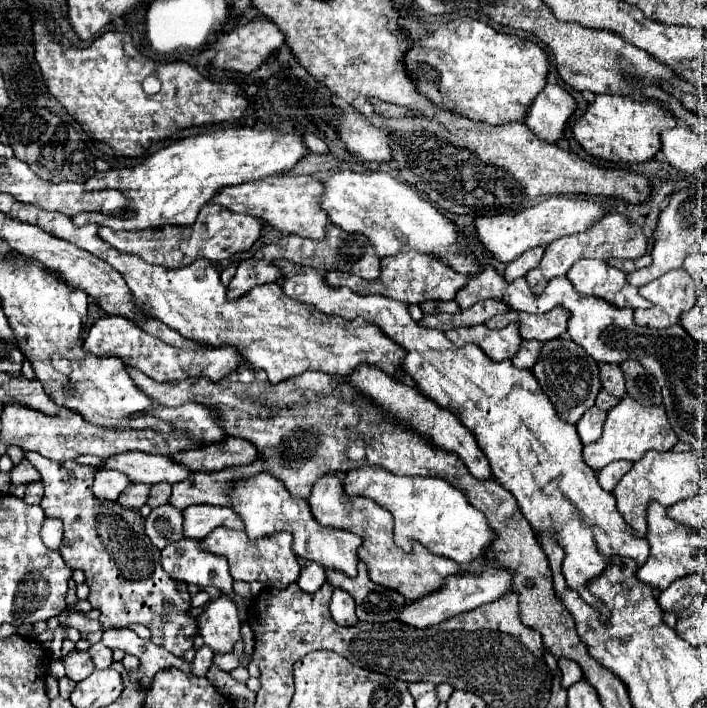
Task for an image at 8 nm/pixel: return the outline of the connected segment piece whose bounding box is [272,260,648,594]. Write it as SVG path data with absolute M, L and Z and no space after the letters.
M274 260L272 262L280 274L282 274L282 290L286 296L312 304L316 310L322 310L328 316L340 316L344 320L354 320L356 316L364 318L366 322L378 326L390 340L394 340L398 346L406 350L406 356L402 360L402 370L412 376L416 382L416 388L422 396L430 398L438 406L450 410L458 416L458 420L474 434L480 450L490 462L492 474L506 490L514 494L518 500L518 506L526 520L532 524L534 532L548 530L552 538L564 548L566 558L562 564L562 574L566 578L568 588L576 590L578 594L584 594L588 588L586 584L596 578L610 562L612 556L628 556L636 558L636 562L642 566L648 558L648 542L646 538L634 536L632 528L624 522L620 512L616 510L616 498L612 492L604 492L596 480L596 472L584 462L582 458L582 442L578 438L576 426L570 426L568 422L562 422L562 418L556 416L554 406L550 406L550 400L538 386L538 380L530 370L518 370L512 366L510 360L502 362L490 362L482 350L474 344L466 344L462 348L456 348L442 330L432 330L418 326L408 312L408 306L404 302L382 296L382 294L354 294L346 286L332 288L326 286L324 270L310 268L310 266L296 266L288 260Z

